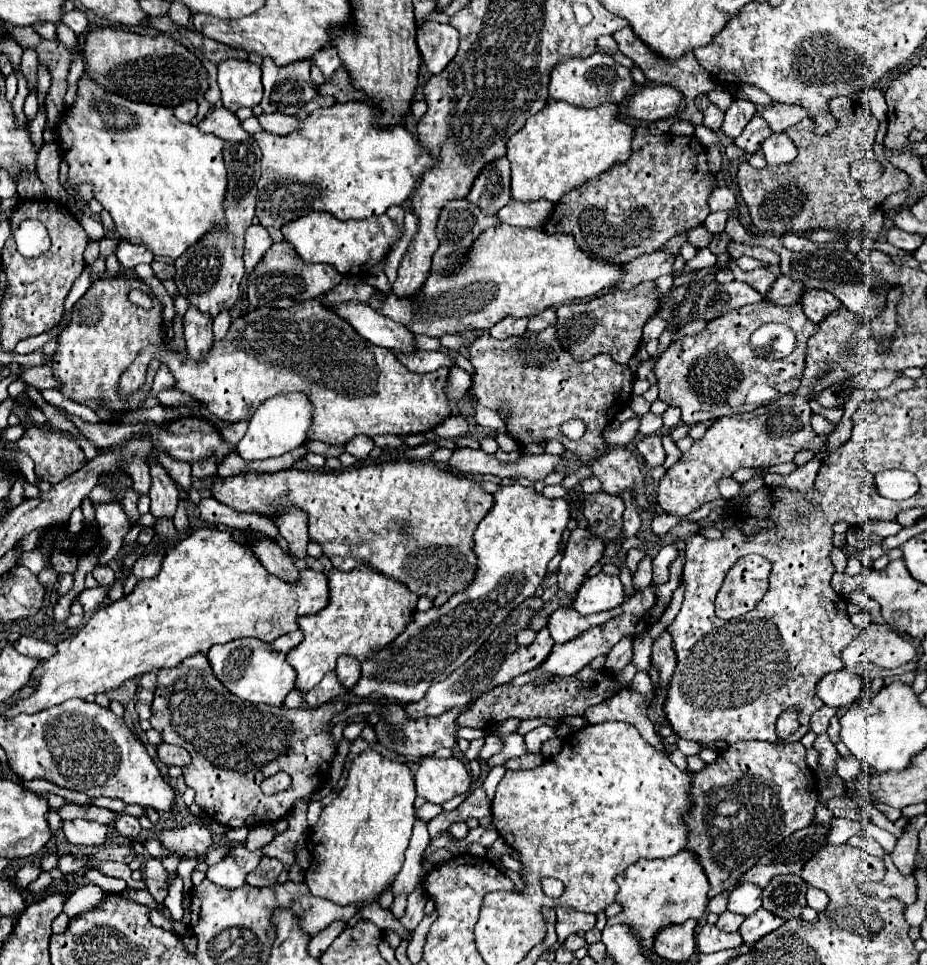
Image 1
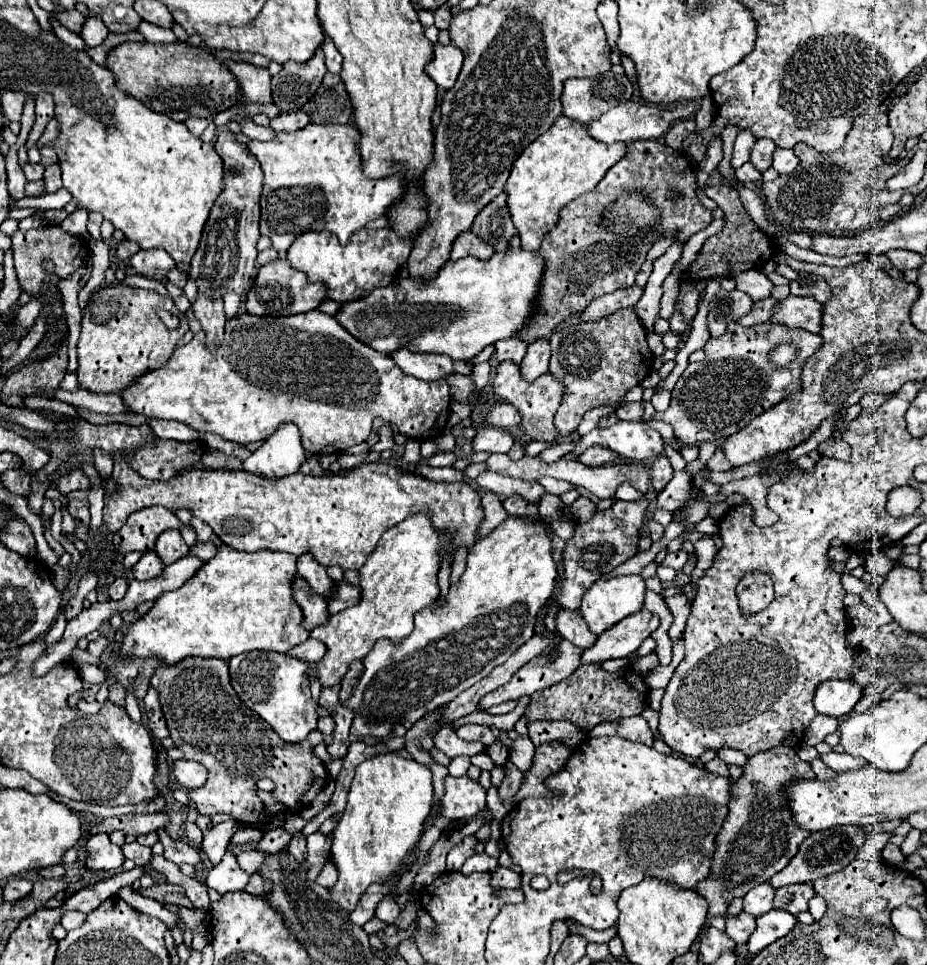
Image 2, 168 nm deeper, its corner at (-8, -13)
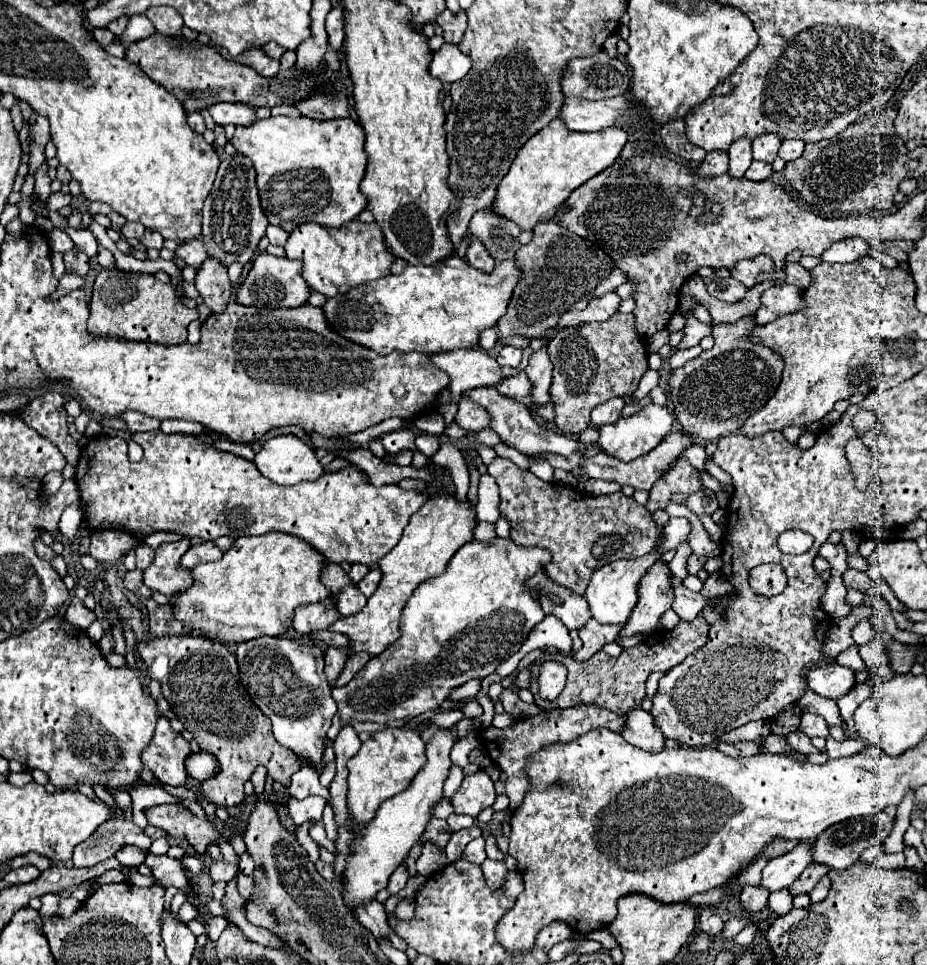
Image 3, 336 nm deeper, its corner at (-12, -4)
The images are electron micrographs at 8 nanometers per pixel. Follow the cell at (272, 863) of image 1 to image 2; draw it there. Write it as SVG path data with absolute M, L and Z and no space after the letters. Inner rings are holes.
M253 873L253 875L249 877L249 883L243 887L243 891L249 893L249 895L261 895L261 893L265 893L265 885L269 885L269 883L263 881L257 873Z

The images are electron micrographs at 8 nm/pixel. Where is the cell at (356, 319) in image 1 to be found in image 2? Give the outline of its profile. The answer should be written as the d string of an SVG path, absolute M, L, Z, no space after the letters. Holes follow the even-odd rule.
M403 349L395 351L391 357L407 375L419 377L423 381L437 381L455 373L453 361L447 359L447 355L415 355Z

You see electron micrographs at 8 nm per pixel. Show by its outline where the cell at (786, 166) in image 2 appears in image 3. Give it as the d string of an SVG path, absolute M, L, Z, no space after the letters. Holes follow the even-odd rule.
M783 140L781 148L779 148L779 156L785 162L797 160L803 154L803 146L805 146L805 142L799 142L799 140Z

